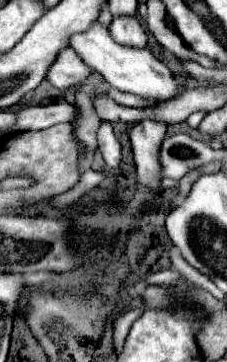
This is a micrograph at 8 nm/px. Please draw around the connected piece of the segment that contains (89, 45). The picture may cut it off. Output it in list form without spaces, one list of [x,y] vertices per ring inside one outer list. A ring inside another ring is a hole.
[[[98,20],[86,32],[74,34],[68,40],[68,44],[76,50],[76,54],[92,70],[100,72],[104,76],[104,80],[120,92],[130,92],[130,94],[136,94],[136,96],[142,96],[148,100],[158,100],[158,102],[170,100],[178,92],[178,84],[176,84],[174,76],[162,60],[152,56],[152,52],[146,48],[132,48],[132,46],[122,46],[122,44],[114,42],[108,28],[104,24],[100,24]]]

